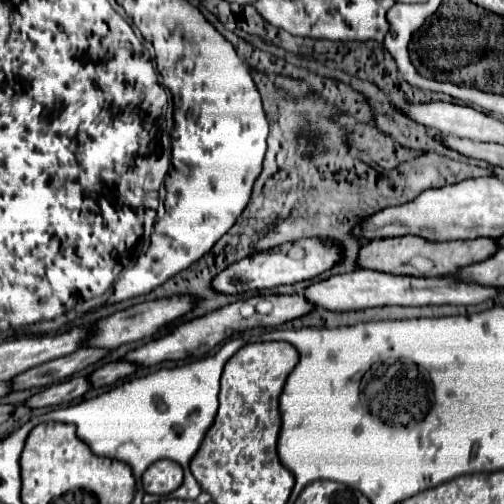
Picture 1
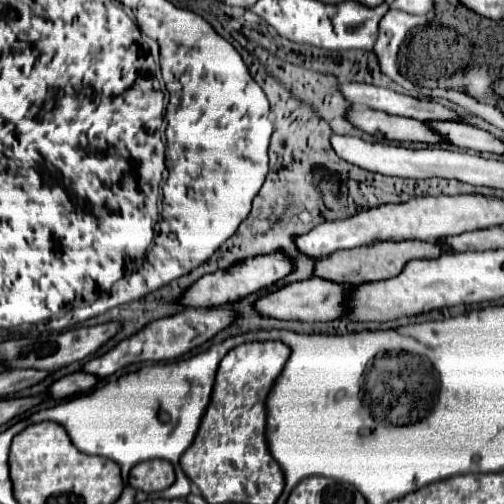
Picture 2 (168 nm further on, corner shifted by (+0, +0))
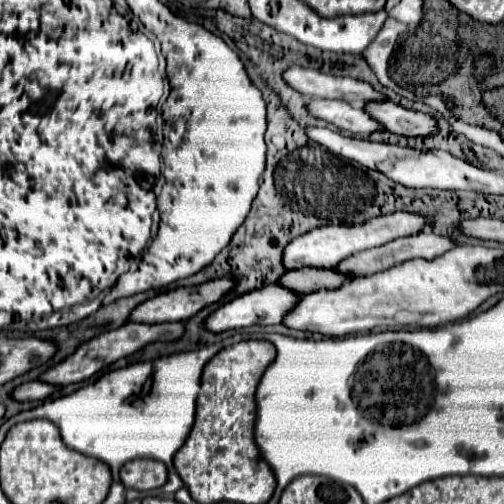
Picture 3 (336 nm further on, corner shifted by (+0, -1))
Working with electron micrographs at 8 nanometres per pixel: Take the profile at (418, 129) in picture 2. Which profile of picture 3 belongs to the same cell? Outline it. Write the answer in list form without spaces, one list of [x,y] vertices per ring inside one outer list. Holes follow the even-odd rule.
[[[307,100],[307,110],[319,120],[325,120],[339,130],[349,132],[361,132],[369,134],[373,130],[383,130],[379,122],[375,122],[363,108],[355,108],[349,102],[343,100]]]

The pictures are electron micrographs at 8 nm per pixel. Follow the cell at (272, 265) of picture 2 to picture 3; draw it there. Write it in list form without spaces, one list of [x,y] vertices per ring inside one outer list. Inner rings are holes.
[[[221,278],[193,288],[175,288],[175,290],[161,292],[141,302],[129,314],[129,322],[163,324],[163,322],[187,320],[189,316],[197,314],[203,306],[217,302],[221,294],[231,290],[231,286],[233,286],[231,278]]]

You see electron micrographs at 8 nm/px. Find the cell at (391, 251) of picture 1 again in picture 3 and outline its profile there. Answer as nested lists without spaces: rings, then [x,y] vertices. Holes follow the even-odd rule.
[[[301,268],[301,270],[291,270],[285,272],[277,284],[283,288],[289,288],[291,292],[299,292],[299,294],[307,294],[307,292],[315,292],[315,290],[335,290],[339,288],[343,282],[347,282],[349,278],[341,276],[335,270],[319,270],[319,268]]]

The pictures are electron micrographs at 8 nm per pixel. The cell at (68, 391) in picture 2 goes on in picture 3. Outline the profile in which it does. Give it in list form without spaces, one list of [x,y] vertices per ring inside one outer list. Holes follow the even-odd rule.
[[[25,382],[19,384],[13,392],[11,398],[17,402],[31,402],[31,400],[43,400],[47,396],[51,396],[55,388],[51,384],[43,384],[43,382]]]

